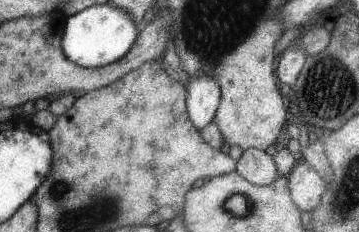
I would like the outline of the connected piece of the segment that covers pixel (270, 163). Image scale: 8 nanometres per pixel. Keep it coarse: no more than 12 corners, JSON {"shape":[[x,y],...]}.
{"shape":[[243,151],[235,171],[257,186],[280,176],[273,156]]}

